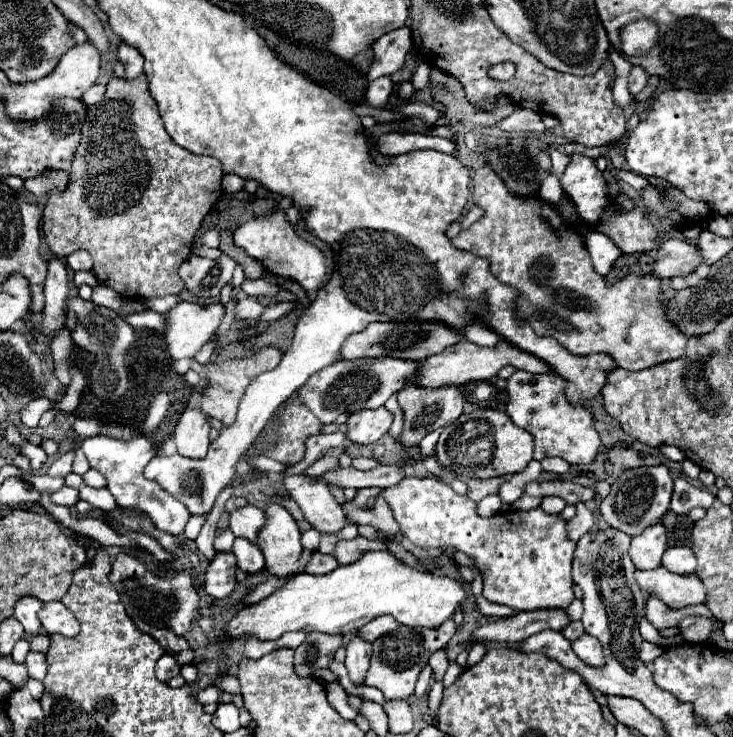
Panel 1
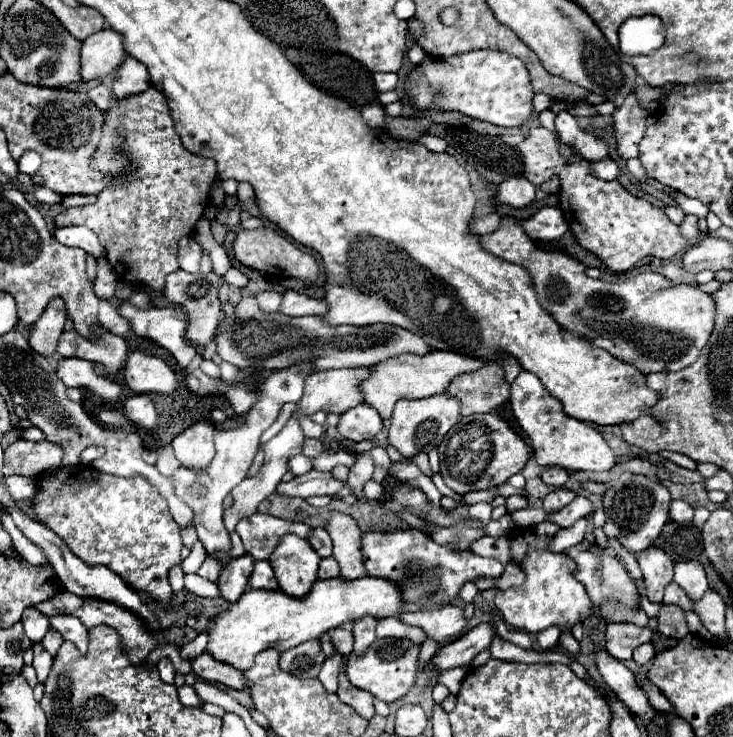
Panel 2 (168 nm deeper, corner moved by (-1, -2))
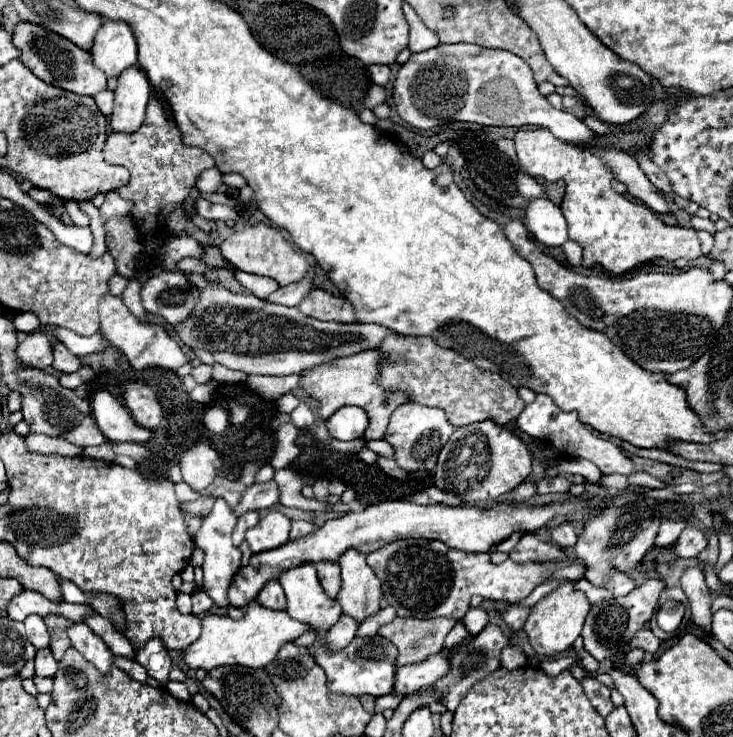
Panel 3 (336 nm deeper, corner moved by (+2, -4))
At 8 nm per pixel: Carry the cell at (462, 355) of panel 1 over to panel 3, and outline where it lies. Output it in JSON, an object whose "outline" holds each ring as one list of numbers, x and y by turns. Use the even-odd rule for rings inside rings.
{"outline":[[379,349,361,351,359,355,343,357,343,359,337,359,333,363,305,371,301,375,301,387,305,389,307,395,311,395,313,399,319,401,319,405,321,405,319,413,323,419,327,419,333,411,337,411,339,407,345,407,345,405,355,405,355,407,365,409,369,415,369,427,367,427,365,437,369,441,379,441,385,437,385,429,389,425,389,417,395,411,395,407,409,401,409,395,399,393,399,391,397,393,385,391,379,385,379,375,381,375,379,365,381,365,381,351]]}

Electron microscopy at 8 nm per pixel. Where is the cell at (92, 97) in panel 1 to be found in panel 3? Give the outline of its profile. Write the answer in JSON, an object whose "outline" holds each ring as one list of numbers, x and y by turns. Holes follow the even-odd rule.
{"outline":[[101,91,95,95,95,101,97,101,97,107,101,109,103,115,111,115,113,111,113,91]]}

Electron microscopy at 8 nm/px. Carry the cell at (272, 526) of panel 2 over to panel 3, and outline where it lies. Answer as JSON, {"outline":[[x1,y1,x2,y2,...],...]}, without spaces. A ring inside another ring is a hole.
{"outline":[[269,511,263,519,259,519,255,527,251,527,245,533,245,541,249,543,253,553,269,551,289,541,289,529,291,529,291,521,285,515,277,511]]}

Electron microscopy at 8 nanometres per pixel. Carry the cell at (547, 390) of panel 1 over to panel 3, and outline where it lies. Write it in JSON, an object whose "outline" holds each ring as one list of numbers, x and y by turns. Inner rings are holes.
{"outline":[[537,395,533,399,533,403,525,405,525,409,521,411,521,415,517,417,516,425,521,431,529,433,531,437,549,443,551,447,555,447,561,453,567,453,569,457,581,457,587,459,591,463,595,463,603,475,611,475,611,473,621,473,621,475,629,475,635,473,637,469,633,467,631,459,609,439,597,437,587,425,583,425,577,419,577,413,565,413,561,411,553,399,549,395]]}

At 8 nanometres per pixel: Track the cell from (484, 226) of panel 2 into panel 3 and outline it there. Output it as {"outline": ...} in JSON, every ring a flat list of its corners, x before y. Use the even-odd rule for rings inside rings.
{"outline":[[533,199,523,217,527,233,533,235,541,245,559,247,567,241,567,223,561,209,549,199]]}

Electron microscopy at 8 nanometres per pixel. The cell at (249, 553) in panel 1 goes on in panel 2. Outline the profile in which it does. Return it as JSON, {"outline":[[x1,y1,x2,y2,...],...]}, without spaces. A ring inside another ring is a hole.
{"outline":[[256,561,252,577,250,577,250,587,252,589,268,589,268,591,280,589,278,581,274,577,274,571,272,571,268,561]]}

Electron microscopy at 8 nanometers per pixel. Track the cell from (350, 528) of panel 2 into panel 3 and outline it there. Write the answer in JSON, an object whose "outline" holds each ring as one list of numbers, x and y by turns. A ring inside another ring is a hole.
{"outline":[[345,551,337,563,341,567,341,591,335,601,345,615,363,623,381,609,381,583,359,551]]}

